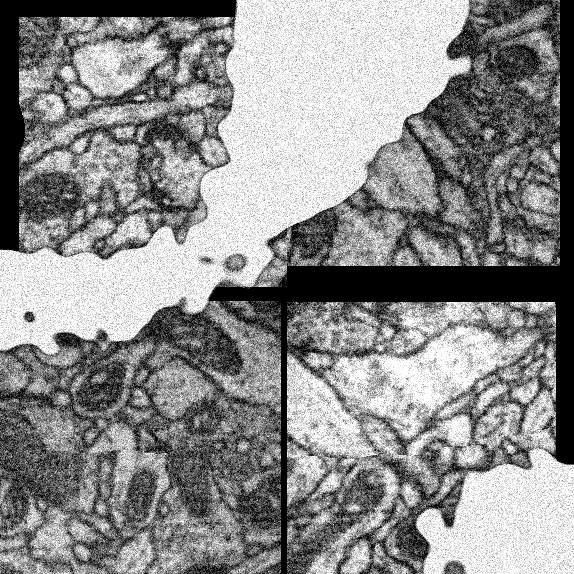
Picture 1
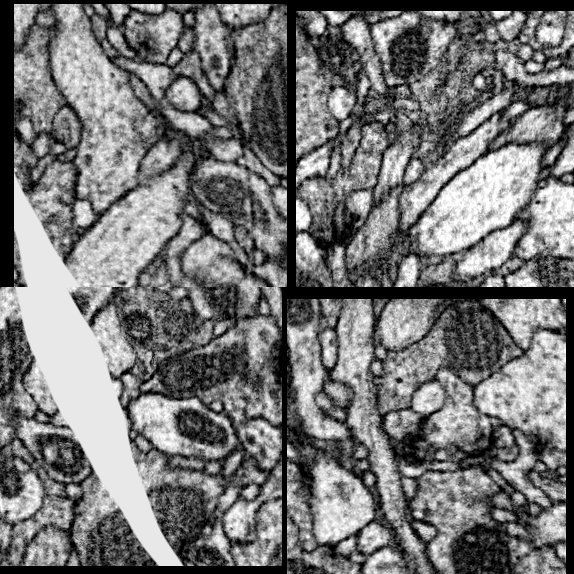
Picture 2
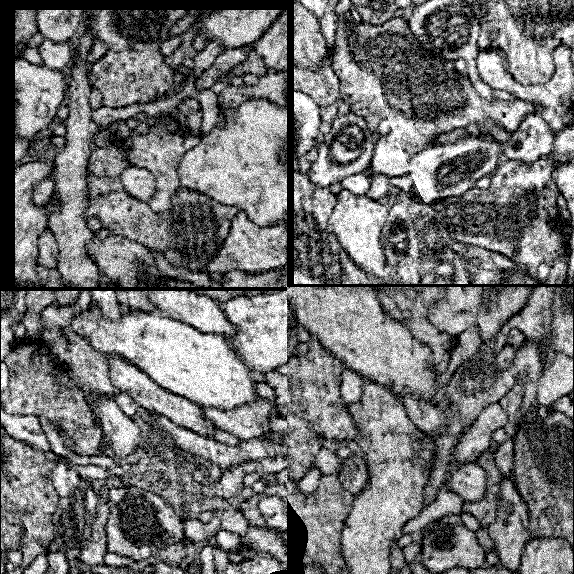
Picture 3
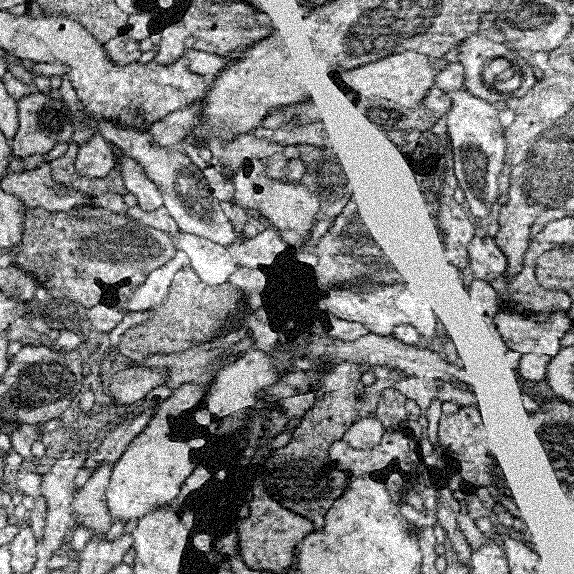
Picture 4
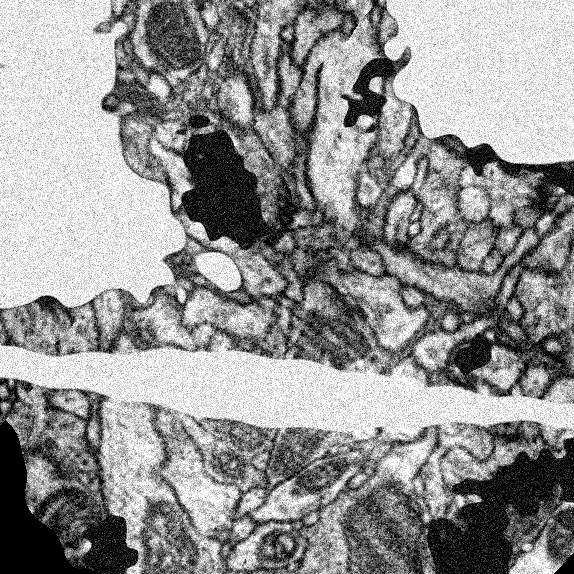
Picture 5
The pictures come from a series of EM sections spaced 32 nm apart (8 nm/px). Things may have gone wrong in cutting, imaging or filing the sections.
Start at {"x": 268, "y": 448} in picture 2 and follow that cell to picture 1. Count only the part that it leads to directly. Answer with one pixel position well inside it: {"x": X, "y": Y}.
{"x": 133, "y": 559}

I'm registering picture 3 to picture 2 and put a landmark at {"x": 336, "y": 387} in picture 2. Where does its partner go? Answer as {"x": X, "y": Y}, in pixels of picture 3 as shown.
{"x": 52, "y": 212}

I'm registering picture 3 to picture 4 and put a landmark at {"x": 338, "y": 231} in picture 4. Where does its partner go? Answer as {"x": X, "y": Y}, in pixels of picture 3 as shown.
{"x": 508, "y": 249}

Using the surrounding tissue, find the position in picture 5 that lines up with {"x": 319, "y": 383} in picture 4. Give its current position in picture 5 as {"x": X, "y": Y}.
{"x": 383, "y": 202}

